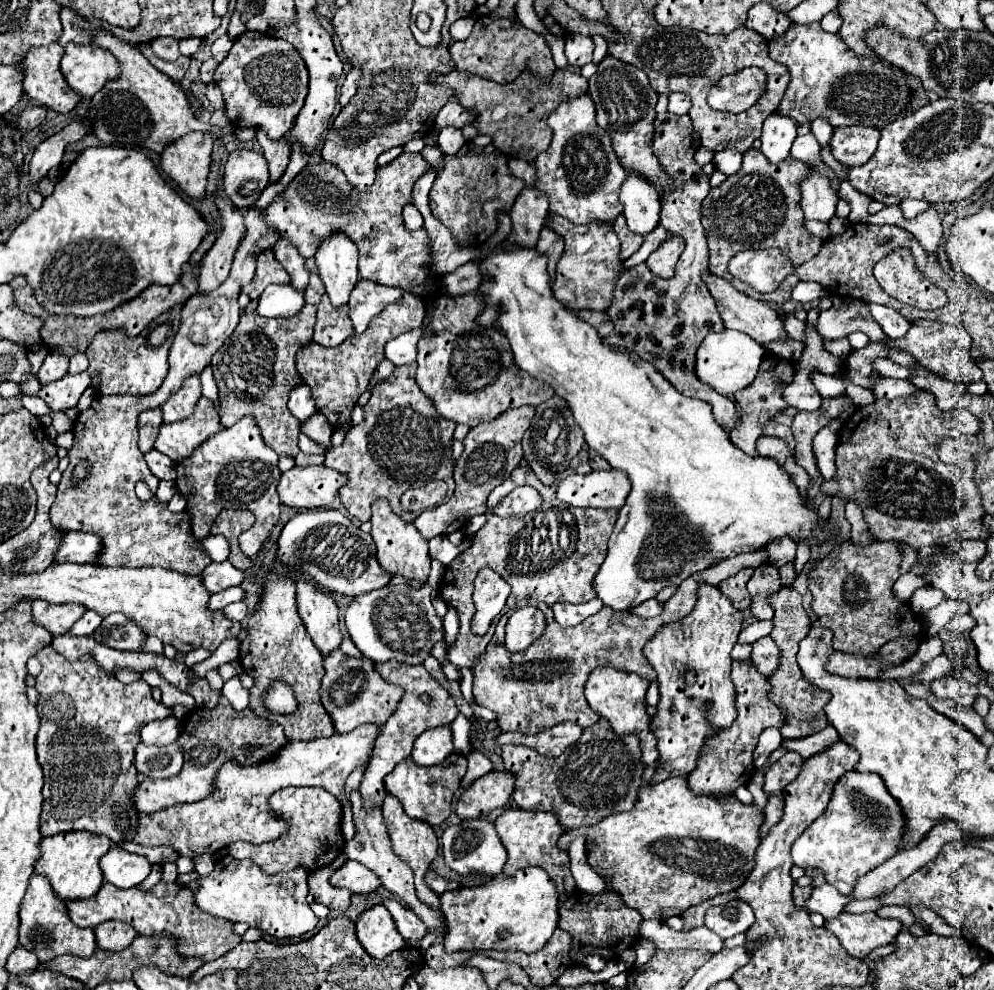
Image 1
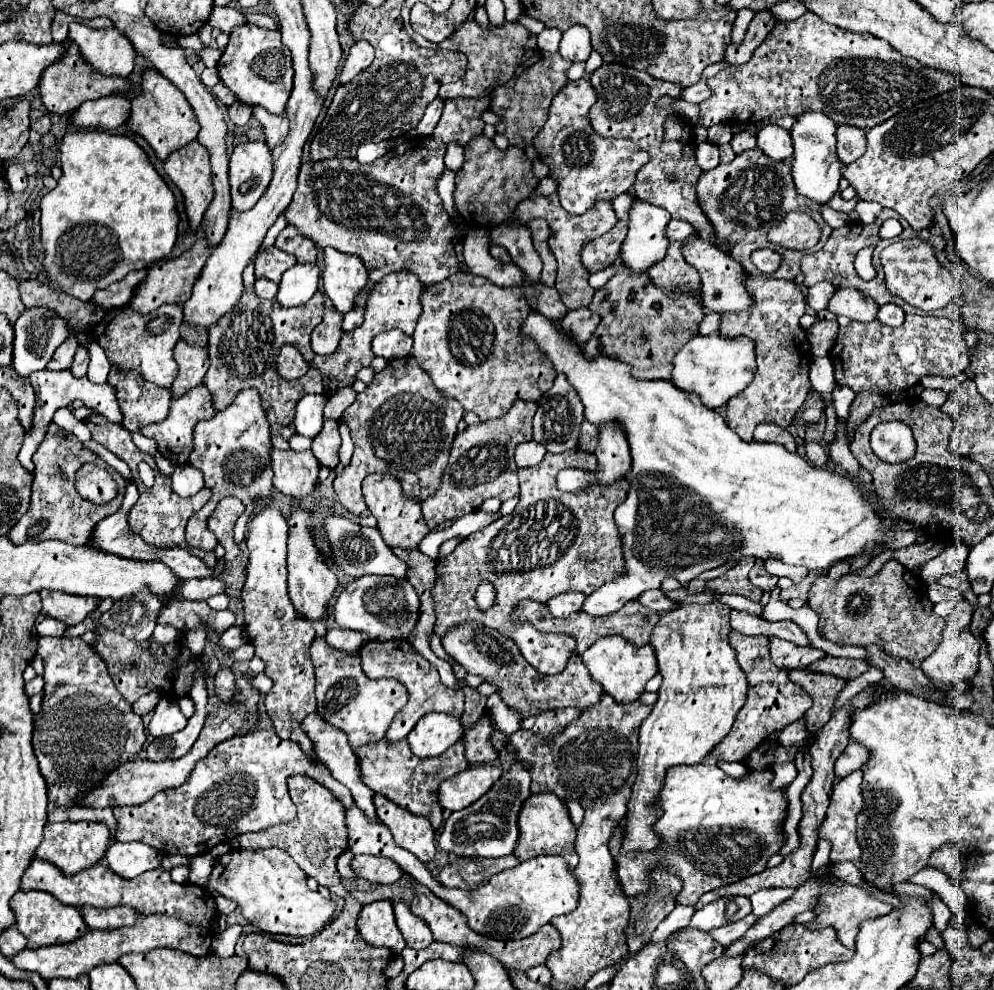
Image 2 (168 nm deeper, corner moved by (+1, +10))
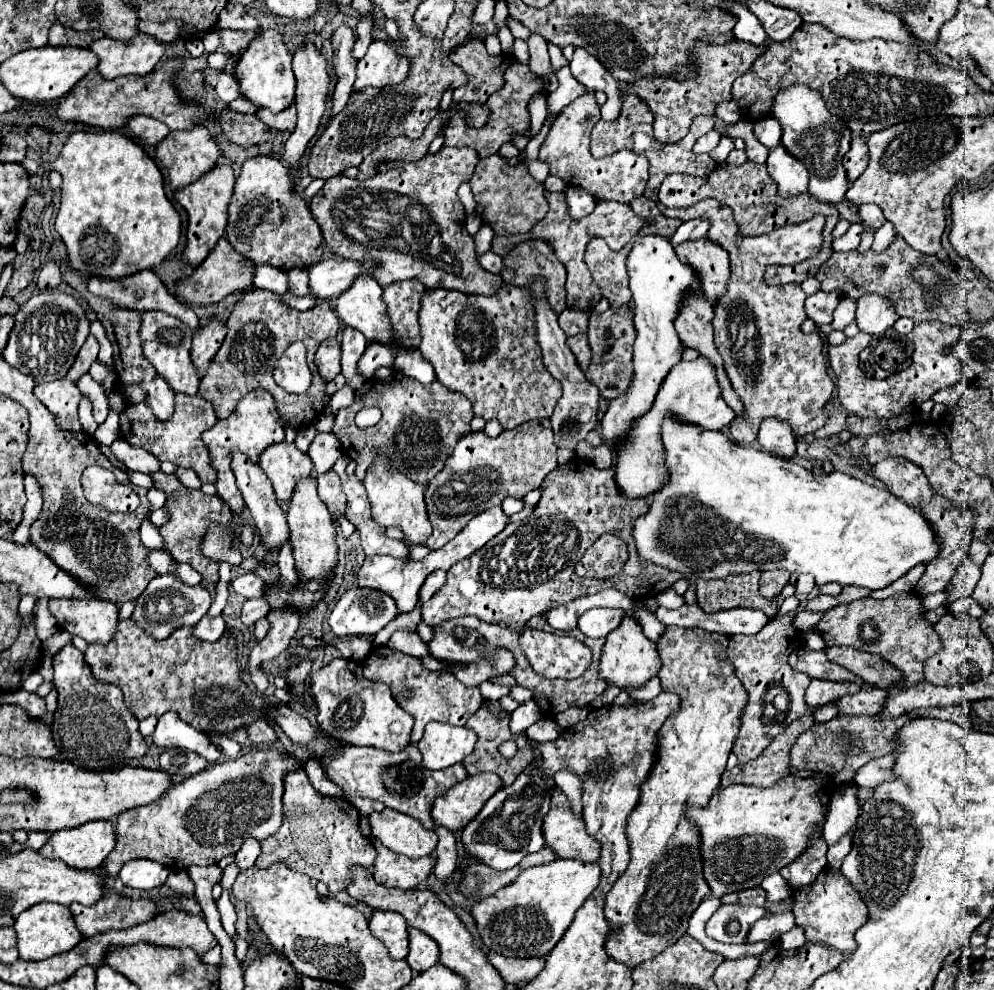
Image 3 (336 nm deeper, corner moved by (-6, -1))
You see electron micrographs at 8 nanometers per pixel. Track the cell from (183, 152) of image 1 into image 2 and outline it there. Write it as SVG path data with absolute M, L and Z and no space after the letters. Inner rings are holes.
M193 141L169 155L165 161L165 173L181 189L189 225L193 231L197 231L215 191L211 183L209 153L205 147L201 147L201 143Z

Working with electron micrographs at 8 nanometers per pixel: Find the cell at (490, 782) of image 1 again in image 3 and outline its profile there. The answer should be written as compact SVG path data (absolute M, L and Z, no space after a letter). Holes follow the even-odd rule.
M492 772L468 776L454 784L446 794L436 798L432 818L438 826L444 826L452 832L462 830L480 812L484 802L488 802L488 798L500 788L502 780Z

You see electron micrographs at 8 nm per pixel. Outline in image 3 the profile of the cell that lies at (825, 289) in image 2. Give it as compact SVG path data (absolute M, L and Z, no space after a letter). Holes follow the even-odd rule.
M842 298L840 304L834 310L834 320L829 325L816 325L819 331L829 334L832 330L843 331L848 324L854 322L854 312L856 312L856 300L852 298Z

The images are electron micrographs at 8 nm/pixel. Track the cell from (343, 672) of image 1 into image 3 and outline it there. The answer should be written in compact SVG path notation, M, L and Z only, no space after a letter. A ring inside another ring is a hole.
M346 658L330 660L326 666L310 674L310 688L318 702L318 726L332 738L354 746L372 746L388 752L398 752L408 746L414 724L412 714L398 706L388 686L368 682L362 676L360 662Z

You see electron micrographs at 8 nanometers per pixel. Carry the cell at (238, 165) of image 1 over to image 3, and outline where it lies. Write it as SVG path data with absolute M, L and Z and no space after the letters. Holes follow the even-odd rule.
M254 156L242 164L242 170L240 170L240 176L236 178L234 194L228 206L226 232L232 248L248 256L254 264L266 262L278 270L290 270L290 268L308 268L322 260L322 232L310 216L308 204L302 200L300 194L292 192L292 180L288 170L280 164L280 160L272 156Z

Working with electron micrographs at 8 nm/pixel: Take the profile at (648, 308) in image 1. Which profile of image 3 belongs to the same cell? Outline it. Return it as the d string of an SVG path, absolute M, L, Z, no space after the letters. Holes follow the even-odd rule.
M624 304L620 308L608 308L604 314L596 314L596 312L590 314L588 342L592 348L592 362L586 370L586 378L598 386L600 396L604 400L618 398L632 384L634 338L636 338L636 330L634 330L634 322L632 322L632 304Z

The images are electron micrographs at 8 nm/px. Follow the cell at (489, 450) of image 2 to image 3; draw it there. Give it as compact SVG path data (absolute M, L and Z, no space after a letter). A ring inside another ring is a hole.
M532 420L526 422L524 426L518 426L514 430L502 430L496 438L486 436L484 432L472 432L460 438L456 444L452 456L446 460L446 466L436 478L428 484L426 488L426 506L428 506L428 516L432 522L432 536L426 540L426 546L430 550L442 548L448 540L452 540L468 520L472 520L476 514L480 514L486 508L500 506L504 498L524 498L530 490L538 488L548 472L556 468L556 444L552 438L552 428L550 420Z

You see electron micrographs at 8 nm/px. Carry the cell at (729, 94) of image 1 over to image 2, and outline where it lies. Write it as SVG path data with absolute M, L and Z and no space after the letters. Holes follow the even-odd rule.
M807 11L803 17L795 21L775 23L775 27L767 35L767 39L757 47L749 63L741 67L725 67L707 83L713 89L713 99L707 99L705 103L699 105L701 107L699 125L705 127L731 119L743 123L757 123L767 117L799 115L805 109L815 109L815 111L829 113L829 117L837 125L871 129L903 109L909 109L925 99L961 87L955 75L917 63L911 57L903 57L901 53L893 51L883 39L877 39L871 33L853 33L853 31L843 31L839 27L833 27L825 23L821 17L813 15L811 11Z

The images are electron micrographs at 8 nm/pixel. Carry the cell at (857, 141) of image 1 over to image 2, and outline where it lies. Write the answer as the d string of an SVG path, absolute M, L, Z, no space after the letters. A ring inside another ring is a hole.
M849 125L837 127L837 155L843 165L853 163L865 153L865 131Z

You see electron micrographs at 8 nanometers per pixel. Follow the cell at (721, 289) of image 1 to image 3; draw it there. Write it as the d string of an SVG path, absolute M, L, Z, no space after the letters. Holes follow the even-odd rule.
M700 238L678 244L676 256L680 262L696 270L704 296L712 304L716 304L730 282L728 252L716 242L710 242L708 238Z

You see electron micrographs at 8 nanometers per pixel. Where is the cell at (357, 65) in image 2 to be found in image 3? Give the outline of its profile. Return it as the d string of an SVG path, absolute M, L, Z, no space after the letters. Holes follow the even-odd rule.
M374 40L368 46L368 52L356 66L356 82L354 90L362 90L366 86L394 86L406 78L408 60L400 58L392 46L382 40Z

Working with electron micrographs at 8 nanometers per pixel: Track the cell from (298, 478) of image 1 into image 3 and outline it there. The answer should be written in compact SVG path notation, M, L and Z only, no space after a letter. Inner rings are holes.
M286 442L266 448L258 464L270 478L278 502L284 504L292 500L296 484L302 478L310 478L314 472L308 454L300 452L294 444L286 444Z

